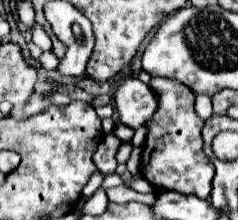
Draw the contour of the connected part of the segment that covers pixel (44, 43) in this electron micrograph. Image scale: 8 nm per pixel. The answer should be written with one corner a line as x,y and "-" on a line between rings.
35,24
35,28
33,28
33,42
35,42
43,52
51,48
51,40
49,40
49,36
43,32
43,28
41,28
39,24

